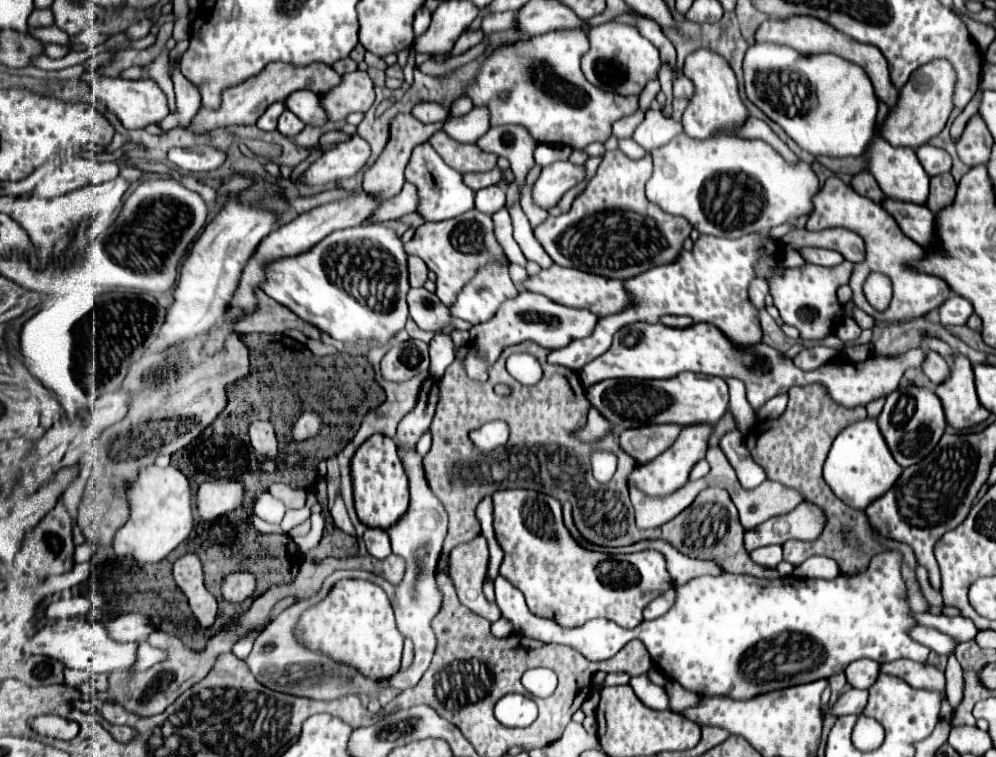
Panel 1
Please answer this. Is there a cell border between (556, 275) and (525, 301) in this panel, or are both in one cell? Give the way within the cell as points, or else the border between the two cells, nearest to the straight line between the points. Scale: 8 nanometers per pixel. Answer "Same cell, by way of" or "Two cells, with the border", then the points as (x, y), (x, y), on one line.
Two cells, with the border (520, 289), (543, 294), (556, 304), (561, 304), (568, 308), (590, 310), (590, 312), (599, 317)

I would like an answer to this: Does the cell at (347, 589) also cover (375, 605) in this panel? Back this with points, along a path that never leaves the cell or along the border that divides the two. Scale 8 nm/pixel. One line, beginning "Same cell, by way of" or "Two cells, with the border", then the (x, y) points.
Same cell, by way of (360, 599)

